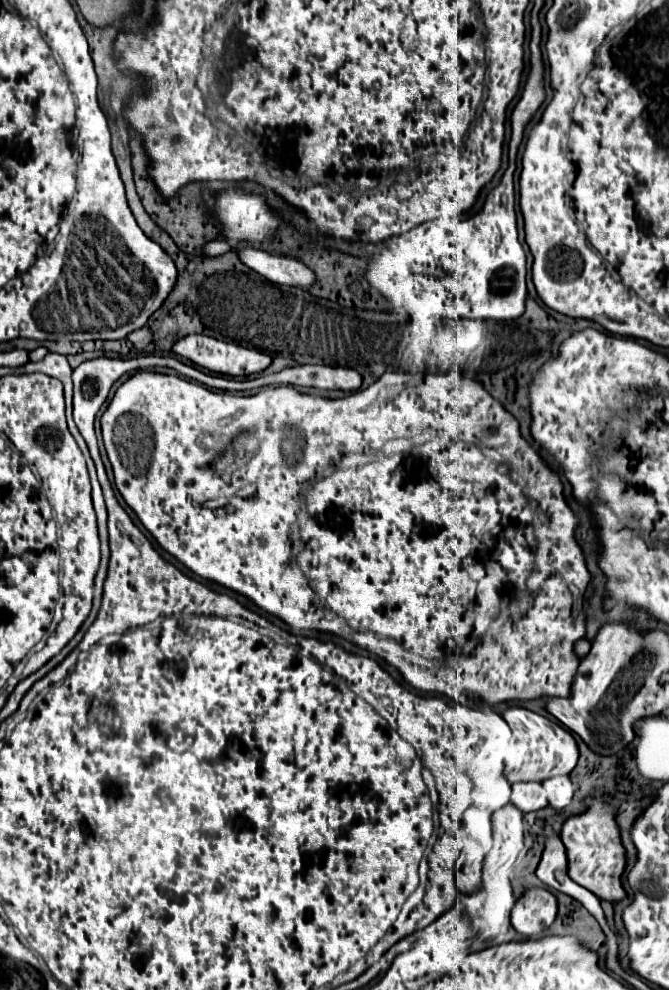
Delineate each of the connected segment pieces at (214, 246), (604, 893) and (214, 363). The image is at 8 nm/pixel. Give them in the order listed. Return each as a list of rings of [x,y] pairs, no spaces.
[[[210,241],[204,245],[204,253],[206,255],[222,255],[222,253],[228,253],[228,251],[234,251],[234,247],[228,243],[228,241]]]
[[[586,797],[582,801],[586,811],[580,815],[572,815],[562,825],[562,843],[568,855],[568,875],[596,897],[618,903],[626,899],[626,891],[622,887],[622,873],[626,869],[626,849],[620,839],[620,829],[616,827],[614,807],[604,803],[600,797]]]
[[[188,335],[174,345],[174,353],[192,361],[198,367],[204,367],[212,373],[230,375],[230,377],[246,377],[264,371],[272,357],[238,347],[234,343],[224,343],[206,335]]]

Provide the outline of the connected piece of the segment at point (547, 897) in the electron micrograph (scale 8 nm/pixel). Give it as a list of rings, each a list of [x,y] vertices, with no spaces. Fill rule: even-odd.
[[[528,887],[512,909],[512,927],[524,937],[540,937],[556,919],[558,901],[542,887]]]

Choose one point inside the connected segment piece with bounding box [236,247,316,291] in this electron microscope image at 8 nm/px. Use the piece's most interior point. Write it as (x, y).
(283, 270)

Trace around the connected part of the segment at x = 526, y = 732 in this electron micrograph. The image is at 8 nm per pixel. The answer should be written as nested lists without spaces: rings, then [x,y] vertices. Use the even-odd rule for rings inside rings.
[[[508,707],[502,713],[504,721],[508,723],[508,727],[512,729],[512,745],[508,751],[508,759],[506,759],[506,767],[504,767],[504,777],[508,779],[508,783],[518,783],[518,781],[544,781],[550,779],[554,775],[562,775],[562,773],[570,773],[576,763],[578,763],[578,747],[574,737],[560,727],[558,723],[532,713],[524,707]]]

